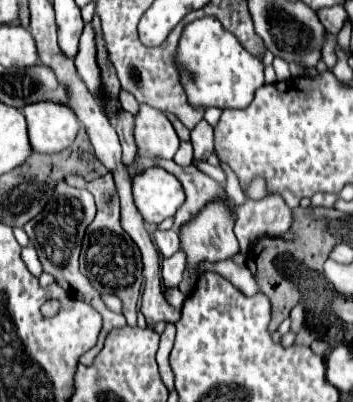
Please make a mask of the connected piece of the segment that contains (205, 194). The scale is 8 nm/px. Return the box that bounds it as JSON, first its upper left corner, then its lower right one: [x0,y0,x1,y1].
[159,160,235,230]

